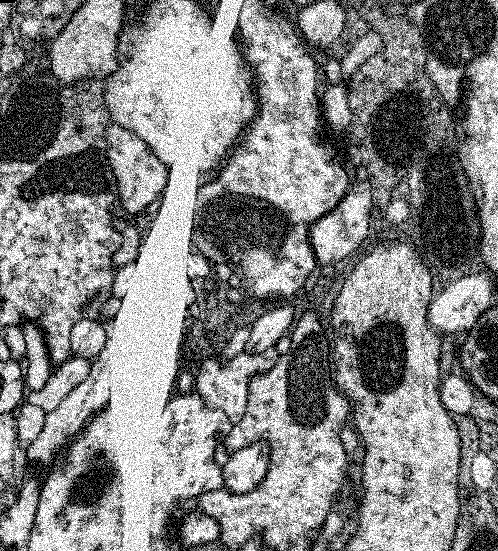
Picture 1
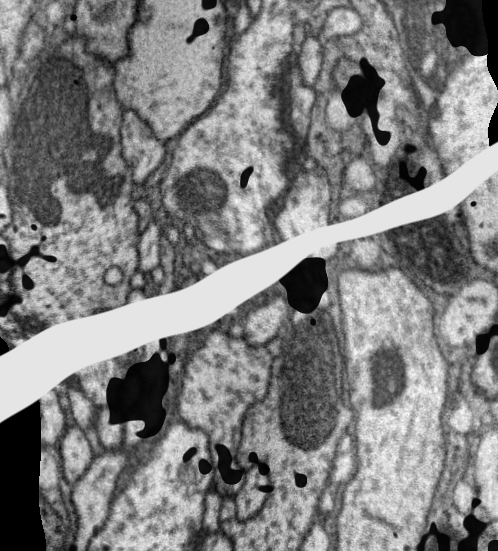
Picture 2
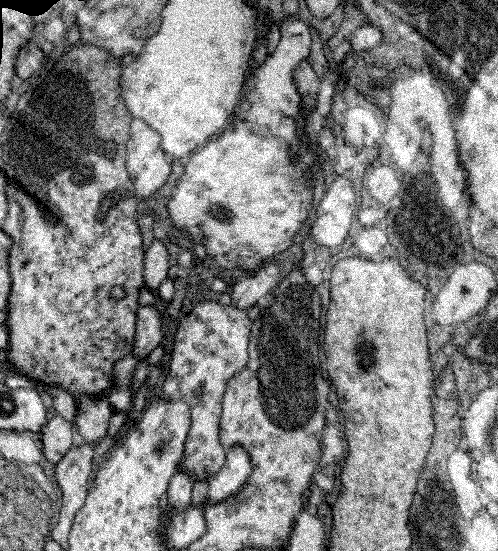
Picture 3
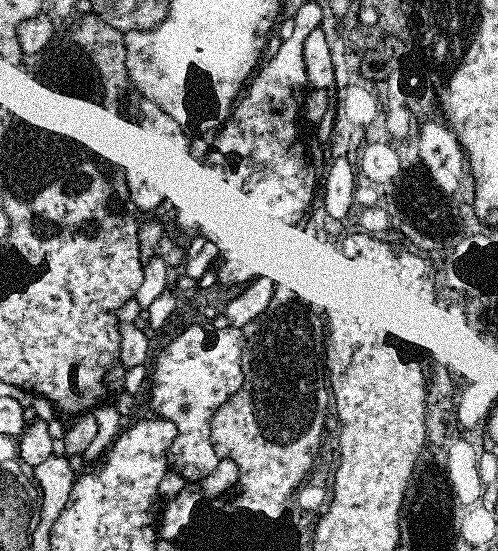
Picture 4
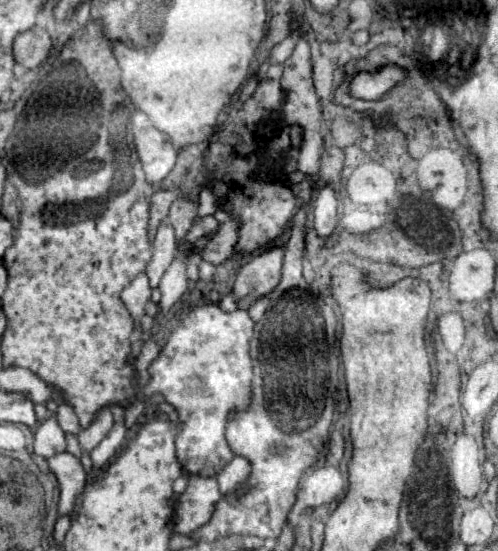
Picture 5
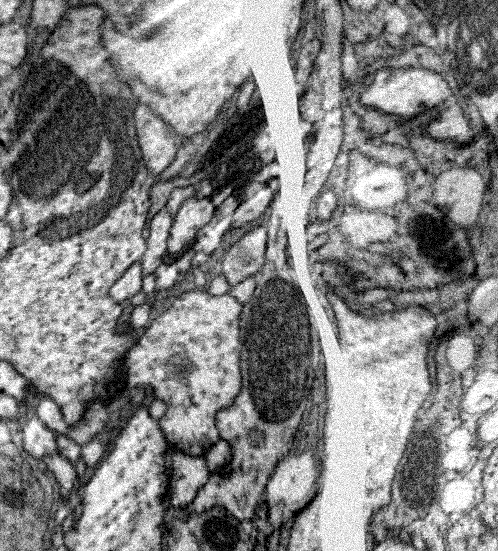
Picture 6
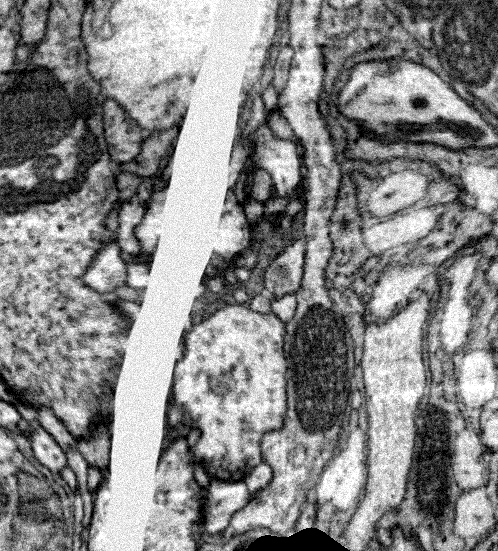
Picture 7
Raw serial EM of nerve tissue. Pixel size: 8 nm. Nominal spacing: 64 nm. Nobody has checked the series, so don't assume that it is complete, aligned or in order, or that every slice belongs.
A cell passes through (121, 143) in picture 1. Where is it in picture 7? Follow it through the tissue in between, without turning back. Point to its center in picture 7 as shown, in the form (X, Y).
(125, 138)

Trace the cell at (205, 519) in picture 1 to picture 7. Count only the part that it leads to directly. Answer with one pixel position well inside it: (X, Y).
(222, 499)

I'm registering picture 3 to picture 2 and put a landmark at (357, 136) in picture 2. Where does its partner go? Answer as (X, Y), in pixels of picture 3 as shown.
(381, 145)

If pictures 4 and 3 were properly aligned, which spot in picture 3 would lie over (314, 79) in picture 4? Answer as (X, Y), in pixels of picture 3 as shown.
(303, 103)

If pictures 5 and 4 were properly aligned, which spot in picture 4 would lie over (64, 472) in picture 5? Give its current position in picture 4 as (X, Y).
(51, 480)

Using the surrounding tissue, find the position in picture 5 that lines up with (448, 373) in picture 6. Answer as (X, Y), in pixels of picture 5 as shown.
(444, 353)

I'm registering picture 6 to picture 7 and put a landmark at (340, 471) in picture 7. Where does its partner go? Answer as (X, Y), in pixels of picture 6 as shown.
(295, 465)

